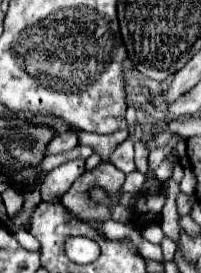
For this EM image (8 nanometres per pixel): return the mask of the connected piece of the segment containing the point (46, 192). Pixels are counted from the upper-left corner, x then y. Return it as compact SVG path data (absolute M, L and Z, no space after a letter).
M71 159L63 165L59 165L57 169L53 169L43 185L41 185L41 197L49 203L57 203L63 193L79 179L79 175L85 171L85 161L83 159Z

